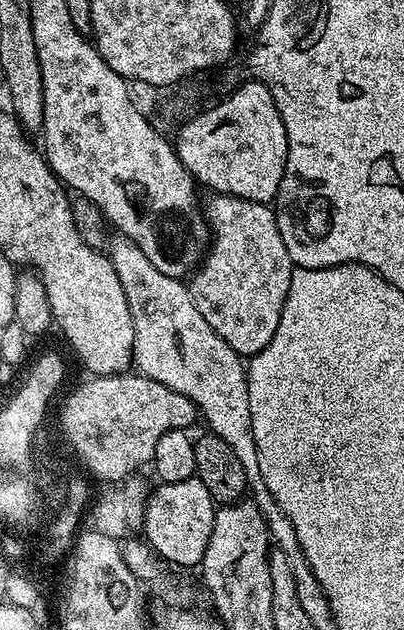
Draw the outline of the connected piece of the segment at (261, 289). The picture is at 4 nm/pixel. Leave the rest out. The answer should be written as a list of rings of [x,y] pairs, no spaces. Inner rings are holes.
[[[224,193],[208,198],[205,201],[205,216],[211,242],[207,256],[203,258],[199,268],[190,274],[189,288],[193,303],[201,311],[202,318],[241,358],[250,359],[269,347],[269,339],[273,339],[277,323],[281,323],[281,311],[285,307],[285,295],[289,295],[293,266],[285,247],[285,239],[281,239],[281,231],[277,227],[274,208],[270,204],[262,205]]]

